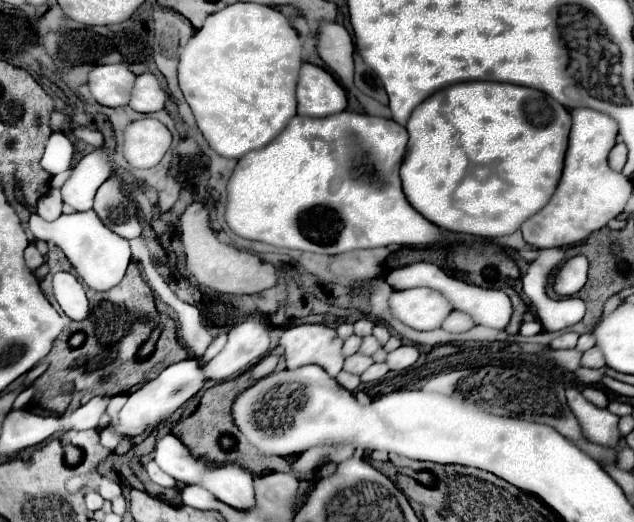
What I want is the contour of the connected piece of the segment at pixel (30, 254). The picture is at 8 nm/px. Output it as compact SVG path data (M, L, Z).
M30 244L28 248L26 248L26 264L28 264L28 268L30 270L36 270L38 266L42 266L44 264L44 256L38 252L38 248L36 248L36 244Z

